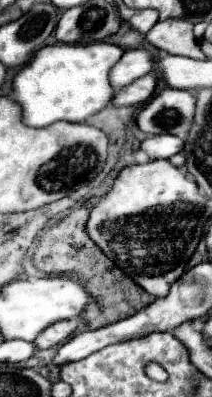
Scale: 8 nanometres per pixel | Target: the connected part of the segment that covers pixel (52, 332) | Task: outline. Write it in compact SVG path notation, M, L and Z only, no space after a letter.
M68 319L68 321L58 321L58 323L52 323L48 325L48 329L44 329L40 333L40 337L36 337L34 345L36 349L48 349L48 347L54 347L58 343L62 343L64 339L68 339L76 329L76 319Z

